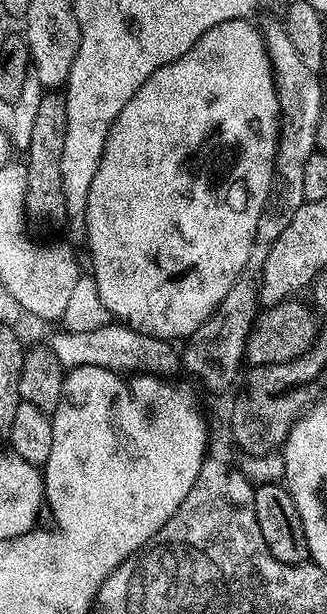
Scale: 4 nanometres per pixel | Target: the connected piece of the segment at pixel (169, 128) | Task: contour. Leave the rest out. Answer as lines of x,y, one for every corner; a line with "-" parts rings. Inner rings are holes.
247,18
226,20
210,28
190,48
190,52
178,56
178,60
170,64
159,66
142,84
142,88
138,88
138,92
134,92
134,96
126,100
122,112
118,112
108,129
104,151
94,172
94,180
90,184
82,219
82,225
88,229
88,250
92,253
90,275
97,282
98,296
113,319
146,336
188,340
210,315
216,313
218,304
222,304
226,292
230,292
230,288
238,280
252,251
258,216
262,216
272,187
279,112
276,86
272,80
272,66
269,64
267,52
264,51
264,38

